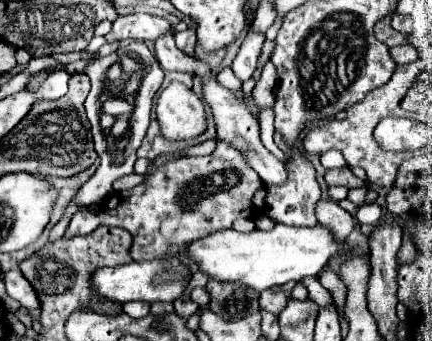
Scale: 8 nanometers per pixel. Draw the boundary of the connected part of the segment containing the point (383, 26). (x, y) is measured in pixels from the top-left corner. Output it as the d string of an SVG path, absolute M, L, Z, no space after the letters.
M386 16L386 18L378 20L376 26L374 26L374 34L376 34L376 38L378 38L382 44L386 44L388 48L392 48L392 46L400 46L400 44L406 42L406 36L404 36L404 34L398 34L398 32L390 26L390 18L392 18L392 16Z

